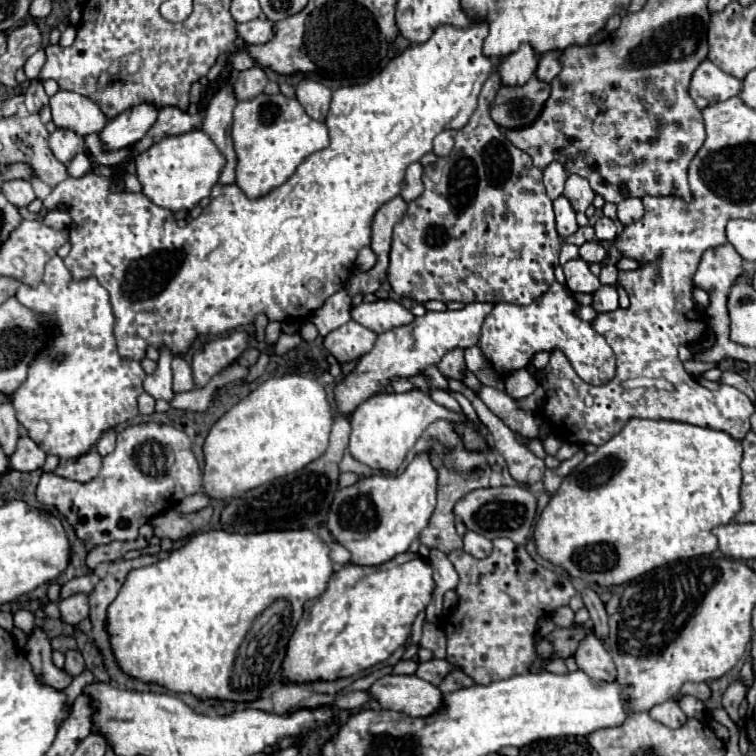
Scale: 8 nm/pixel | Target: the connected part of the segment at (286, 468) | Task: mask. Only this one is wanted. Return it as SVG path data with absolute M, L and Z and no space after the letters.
M293 373L263 381L209 431L203 445L205 493L229 499L277 477L301 471L301 467L325 453L333 421L333 405L317 377Z

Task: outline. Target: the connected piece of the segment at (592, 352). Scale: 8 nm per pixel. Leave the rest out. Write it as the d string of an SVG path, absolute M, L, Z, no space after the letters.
M553 281L549 291L541 295L541 299L535 299L531 305L497 303L483 321L477 345L483 355L491 359L493 369L501 377L525 369L531 363L533 355L539 351L551 353L553 349L559 349L565 353L583 381L591 385L609 383L615 375L615 355L607 341L597 331L593 331L593 325L577 317L577 309L579 303L575 301L571 289Z

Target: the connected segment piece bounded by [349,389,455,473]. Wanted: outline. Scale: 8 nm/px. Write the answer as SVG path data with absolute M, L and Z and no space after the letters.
M413 389L413 391L407 391L407 393L377 393L377 395L369 397L367 401L363 401L351 413L349 453L357 461L361 461L361 463L365 463L373 469L395 473L401 467L401 463L407 455L407 449L411 449L415 445L419 435L435 419L439 419L439 417L449 419L451 415L455 415L455 413L437 405L429 397L429 393L425 393L421 389Z

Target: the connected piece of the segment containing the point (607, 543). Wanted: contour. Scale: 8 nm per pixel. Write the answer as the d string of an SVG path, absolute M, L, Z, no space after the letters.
M629 419L629 423L621 429L619 435L615 435L613 439L609 439L607 443L603 443L601 447L597 447L595 453L587 455L577 467L575 471L563 479L559 491L551 497L549 505L543 509L539 523L535 527L535 545L541 557L549 559L555 565L561 565L565 571L569 571L571 577L583 579L585 583L597 583L603 587L609 585L621 585L627 583L635 577L641 577L643 573L661 567L665 563L677 561L677 559L691 559L691 557L699 557L699 555L709 555L717 549L717 537L713 535L713 527L717 525L725 525L731 523L733 517L741 511L741 459L743 459L743 447L741 441L733 439L729 433L725 431L715 431L715 429L707 429L707 427L697 427L691 423L679 423L679 421L653 421L653 419Z

